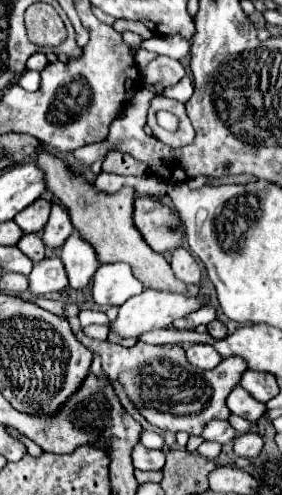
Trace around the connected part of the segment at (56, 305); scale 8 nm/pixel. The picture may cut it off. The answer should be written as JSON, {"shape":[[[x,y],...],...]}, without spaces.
{"shape":[[[33,296],[31,302],[39,304],[41,308],[45,308],[45,310],[57,314],[57,316],[63,316],[63,306],[65,306],[63,300],[47,300],[47,298],[43,298],[43,296]]]}

